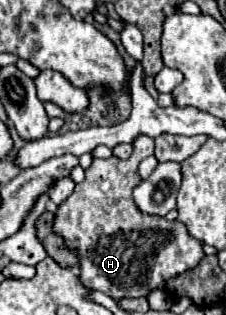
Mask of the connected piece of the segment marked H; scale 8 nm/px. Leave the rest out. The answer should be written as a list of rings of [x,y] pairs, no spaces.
[[[141,135],[135,143],[133,143],[135,151],[133,155],[125,161],[119,157],[109,157],[109,159],[93,159],[91,167],[85,171],[85,181],[75,185],[75,191],[67,197],[65,203],[59,205],[57,215],[55,215],[55,233],[59,233],[65,239],[65,245],[69,245],[71,249],[77,249],[79,253],[79,267],[81,267],[81,283],[89,289],[95,291],[103,291],[113,299],[123,299],[123,297],[145,297],[149,291],[163,287],[163,283],[173,277],[179,275],[191,267],[195,267],[201,257],[203,257],[203,245],[191,237],[189,243],[189,233],[185,229],[185,225],[181,225],[179,221],[165,221],[163,217],[157,215],[143,215],[131,197],[133,187],[141,181],[139,173],[137,173],[137,165],[153,155],[153,139]]]

